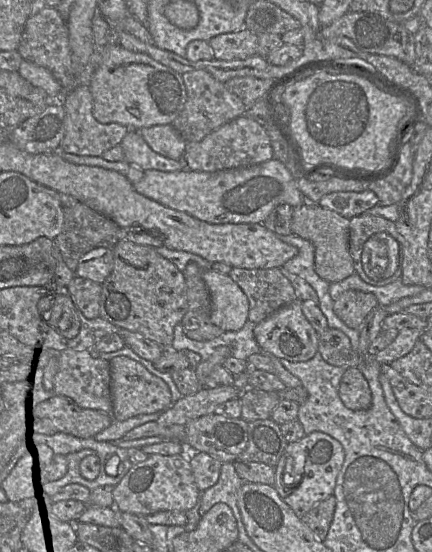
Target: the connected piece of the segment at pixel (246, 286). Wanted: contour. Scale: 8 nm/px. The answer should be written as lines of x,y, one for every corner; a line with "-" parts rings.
233,267
229,276
247,296
249,301
248,320
256,324
281,307
298,300
291,282
279,268

